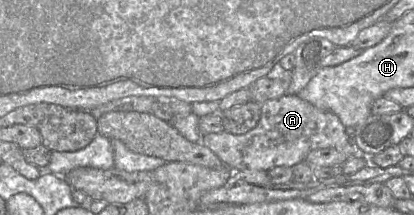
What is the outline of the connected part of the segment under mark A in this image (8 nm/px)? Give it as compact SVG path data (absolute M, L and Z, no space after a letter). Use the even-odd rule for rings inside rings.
M289 94L263 102L256 127L247 133L209 133L201 136L200 143L232 171L268 171L277 166L292 168L305 161L311 151L322 148L355 153L352 136L336 114L320 110L297 95Z

